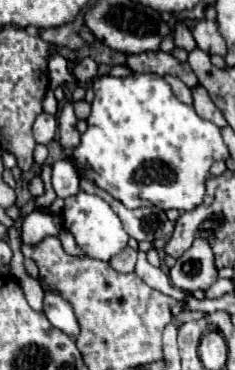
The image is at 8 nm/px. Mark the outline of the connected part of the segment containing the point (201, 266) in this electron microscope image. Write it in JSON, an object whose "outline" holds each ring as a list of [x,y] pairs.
{"outline":[[[196,230],[192,248],[176,258],[174,268],[170,268],[170,280],[176,288],[196,292],[206,290],[216,282],[218,270],[214,266],[214,252],[208,242],[210,236],[214,236],[214,230]]]}

